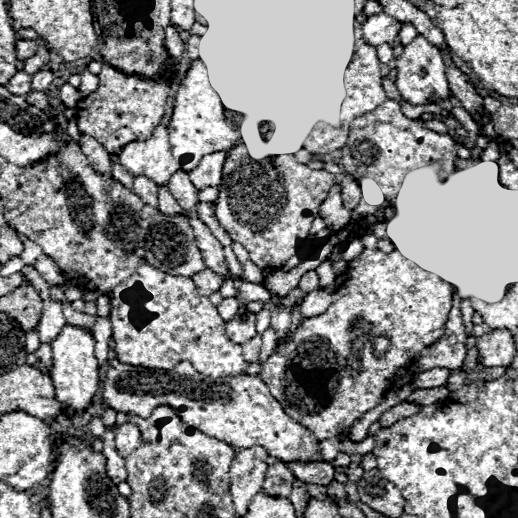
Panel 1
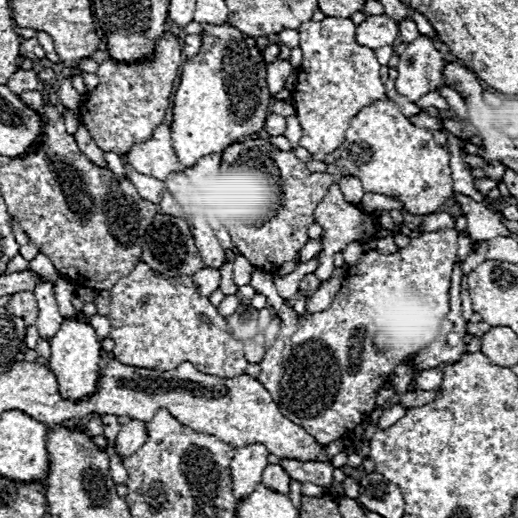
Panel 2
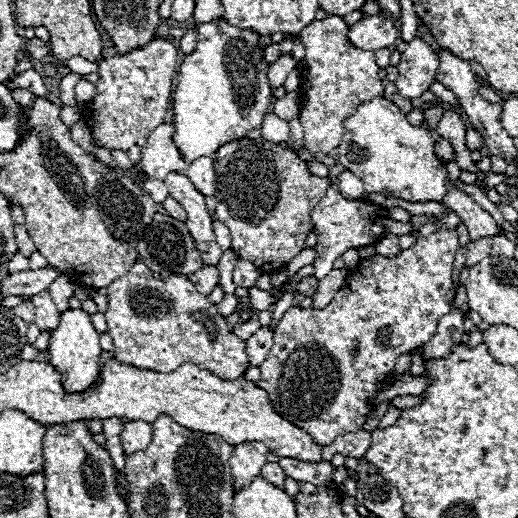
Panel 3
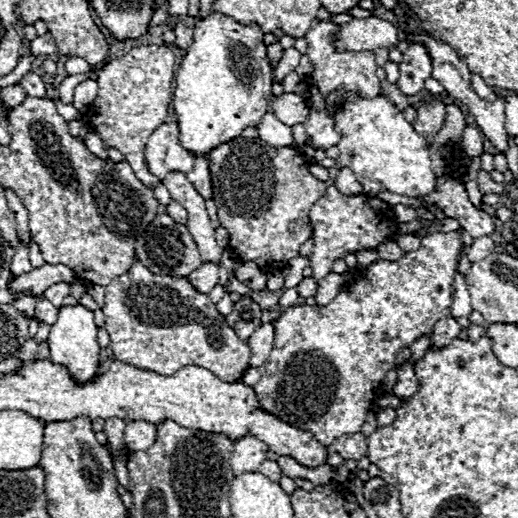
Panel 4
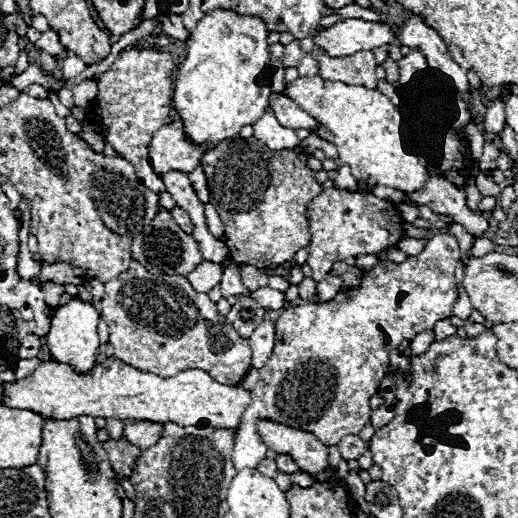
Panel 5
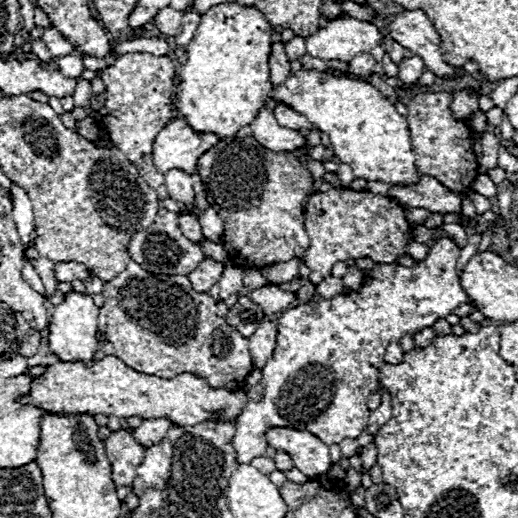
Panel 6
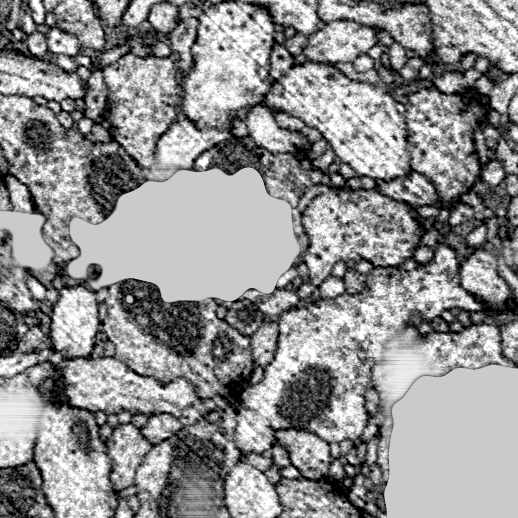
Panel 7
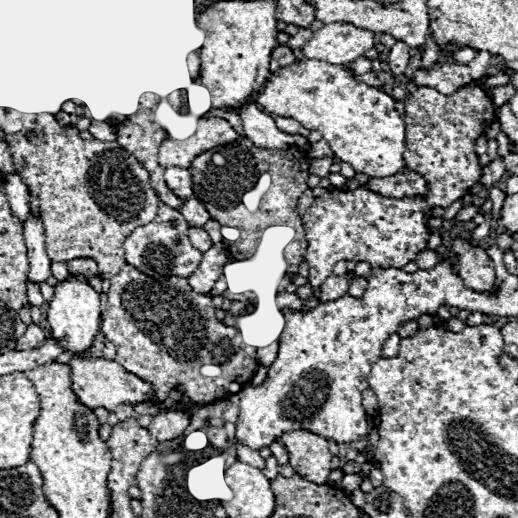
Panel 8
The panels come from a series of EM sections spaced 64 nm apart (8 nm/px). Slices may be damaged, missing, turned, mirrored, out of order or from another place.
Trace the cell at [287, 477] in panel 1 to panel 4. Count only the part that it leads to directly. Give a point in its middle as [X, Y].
[269, 469]

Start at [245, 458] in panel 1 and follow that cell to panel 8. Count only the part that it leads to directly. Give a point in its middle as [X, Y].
[324, 362]

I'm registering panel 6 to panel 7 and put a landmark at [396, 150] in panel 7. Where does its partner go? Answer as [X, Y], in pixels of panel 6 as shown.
[396, 150]

